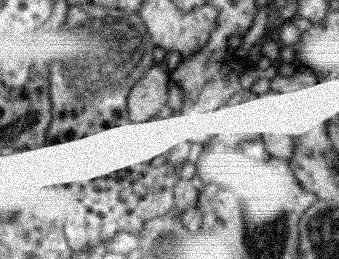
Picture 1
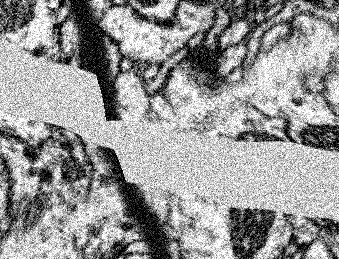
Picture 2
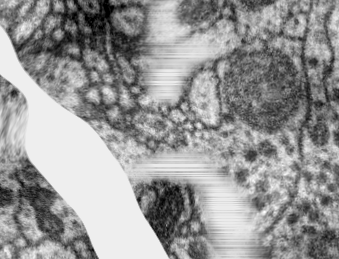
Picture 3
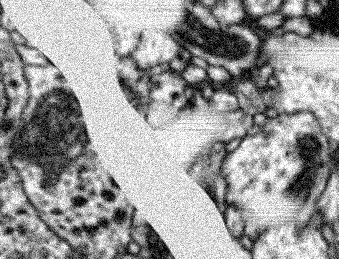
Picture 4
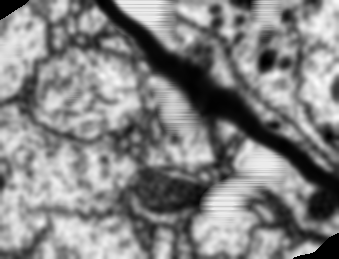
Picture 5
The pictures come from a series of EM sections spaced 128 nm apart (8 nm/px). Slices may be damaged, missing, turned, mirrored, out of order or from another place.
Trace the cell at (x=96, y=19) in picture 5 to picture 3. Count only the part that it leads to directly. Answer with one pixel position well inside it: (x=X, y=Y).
(x=197, y=253)

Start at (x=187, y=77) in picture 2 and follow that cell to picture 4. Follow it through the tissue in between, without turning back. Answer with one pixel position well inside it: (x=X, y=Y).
(x=224, y=101)

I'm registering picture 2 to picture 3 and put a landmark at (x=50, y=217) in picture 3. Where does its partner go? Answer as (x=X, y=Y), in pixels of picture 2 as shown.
(x=247, y=237)

